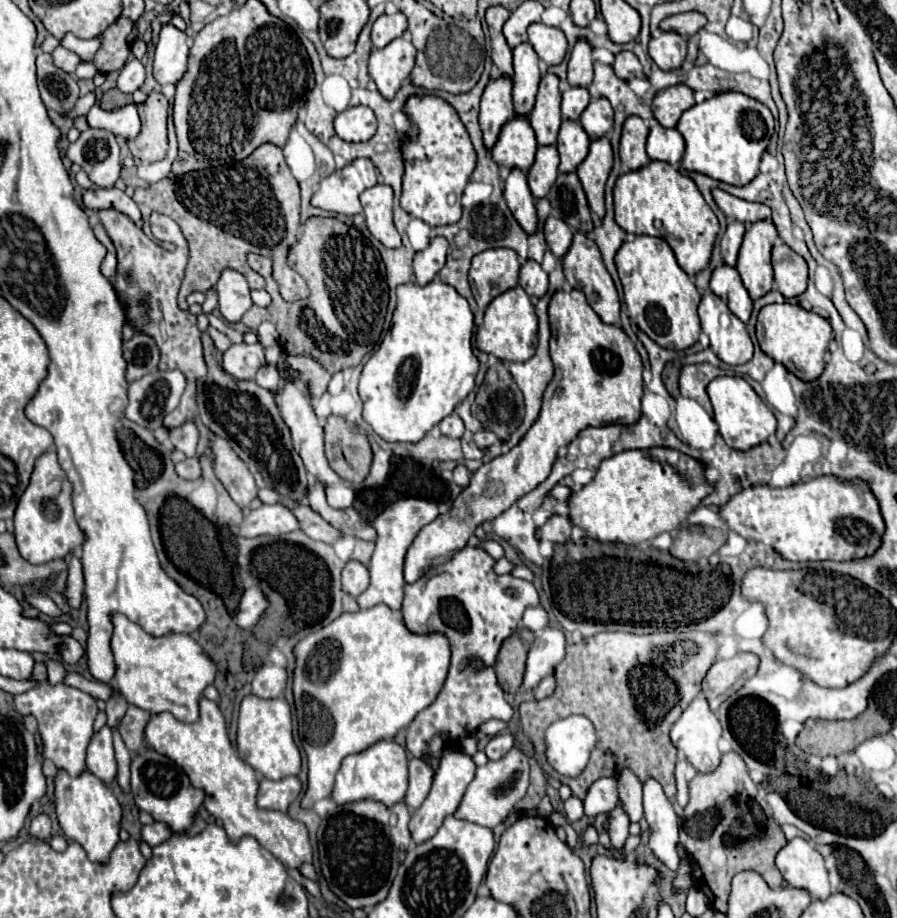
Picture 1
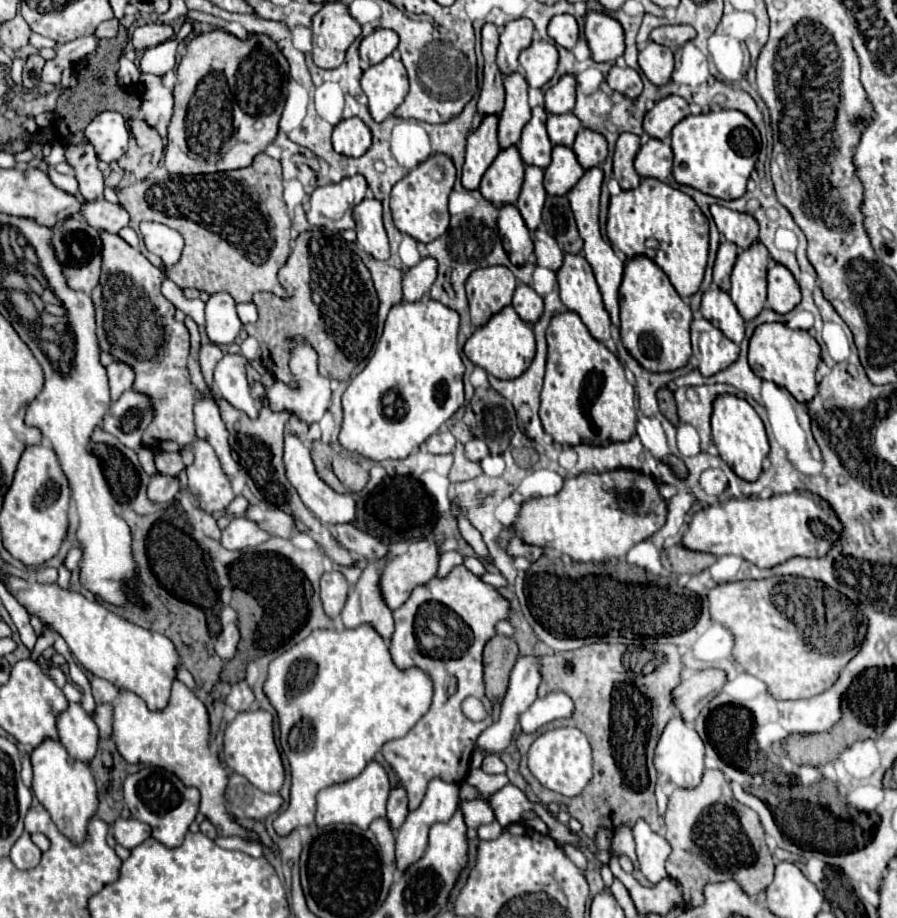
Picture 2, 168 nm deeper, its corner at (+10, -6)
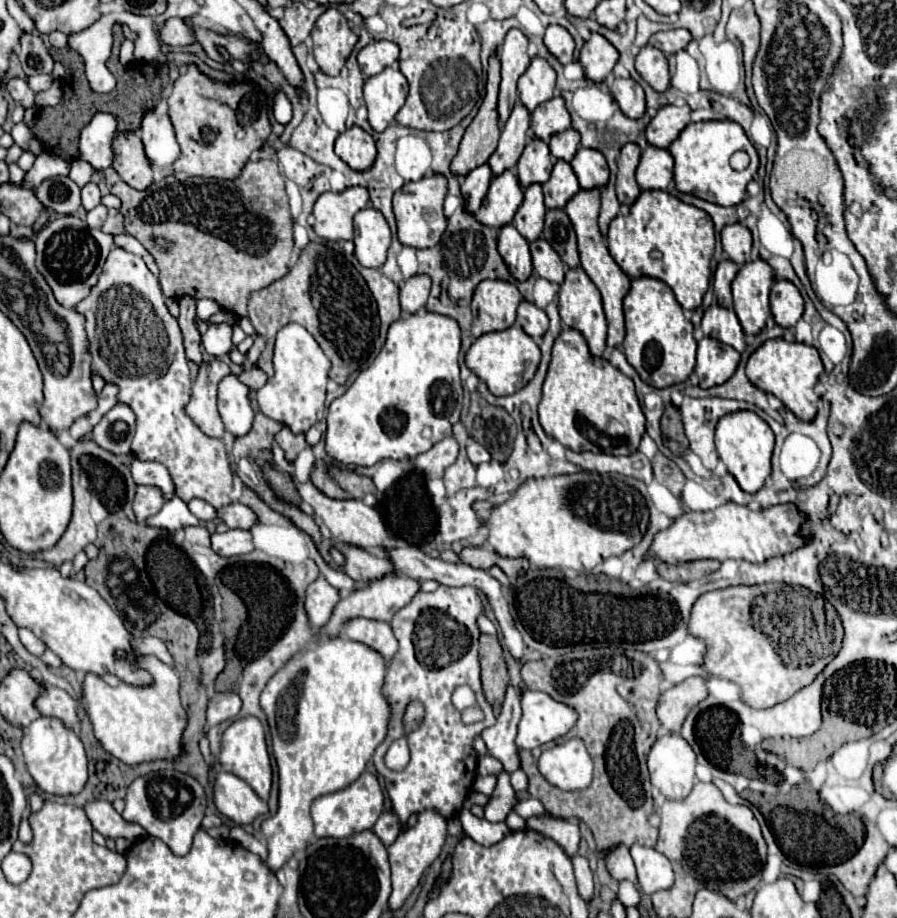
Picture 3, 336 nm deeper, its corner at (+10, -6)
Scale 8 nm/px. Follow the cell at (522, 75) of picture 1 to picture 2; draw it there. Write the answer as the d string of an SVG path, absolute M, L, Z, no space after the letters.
M512 72L504 78L504 86L506 86L506 104L500 112L500 124L498 124L500 148L518 144L522 128L530 120L526 78L520 72Z

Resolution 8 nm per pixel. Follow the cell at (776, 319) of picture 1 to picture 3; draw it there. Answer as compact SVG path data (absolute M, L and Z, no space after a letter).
M782 338L768 340L766 344L762 344L746 364L748 380L762 392L774 394L778 400L782 400L782 404L788 406L788 410L802 422L810 422L816 418L818 396L814 392L814 386L818 384L818 376L822 374L822 370L824 366L814 346L806 346L800 342L786 342Z

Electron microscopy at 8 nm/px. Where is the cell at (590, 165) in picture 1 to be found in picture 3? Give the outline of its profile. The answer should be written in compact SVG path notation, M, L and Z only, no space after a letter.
M580 190L568 204L566 204L566 214L574 226L576 238L578 238L578 252L580 252L580 266L588 274L588 278L596 284L596 288L602 294L602 304L608 320L608 346L612 348L622 348L624 340L624 312L622 312L622 300L630 290L630 278L620 270L620 266L614 262L614 258L608 252L608 246L598 230L598 210L600 202L594 198L594 194L586 194L586 190Z

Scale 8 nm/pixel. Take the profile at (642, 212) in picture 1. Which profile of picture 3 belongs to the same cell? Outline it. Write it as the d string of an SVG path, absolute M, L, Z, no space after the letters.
M652 190L642 192L628 216L616 216L608 230L608 250L628 278L656 278L668 284L684 310L696 310L710 286L710 260L714 254L712 218L676 196Z

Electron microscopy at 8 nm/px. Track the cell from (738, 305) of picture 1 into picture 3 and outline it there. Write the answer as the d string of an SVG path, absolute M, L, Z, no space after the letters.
M710 306L704 312L702 332L704 332L704 336L710 336L722 344L728 344L738 352L744 352L744 348L746 348L744 330L742 330L736 314L722 306Z

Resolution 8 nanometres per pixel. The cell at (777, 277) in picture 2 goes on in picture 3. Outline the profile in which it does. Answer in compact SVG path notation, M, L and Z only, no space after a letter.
M776 280L770 292L770 306L778 326L792 328L804 312L804 300L792 282Z

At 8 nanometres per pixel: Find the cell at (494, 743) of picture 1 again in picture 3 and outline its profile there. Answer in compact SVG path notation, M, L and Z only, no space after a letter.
M480 756L478 758L478 774L498 776L500 772L502 772L502 764L496 758L490 758L490 756Z

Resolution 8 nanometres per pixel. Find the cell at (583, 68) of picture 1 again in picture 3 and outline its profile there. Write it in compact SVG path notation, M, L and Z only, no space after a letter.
M556 96L550 102L544 102L534 110L532 114L532 124L530 124L530 134L540 138L542 142L548 142L554 134L560 134L570 128L570 114L564 106L564 98Z

